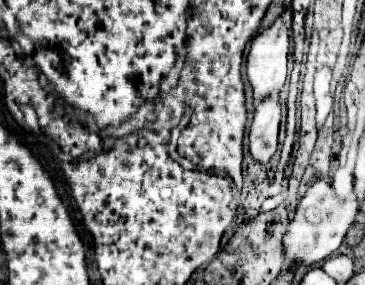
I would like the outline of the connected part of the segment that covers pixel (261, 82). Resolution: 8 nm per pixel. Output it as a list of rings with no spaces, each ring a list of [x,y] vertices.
[[[279,16],[269,28],[261,30],[247,54],[247,80],[255,92],[255,104],[279,92],[287,80],[289,28]]]

